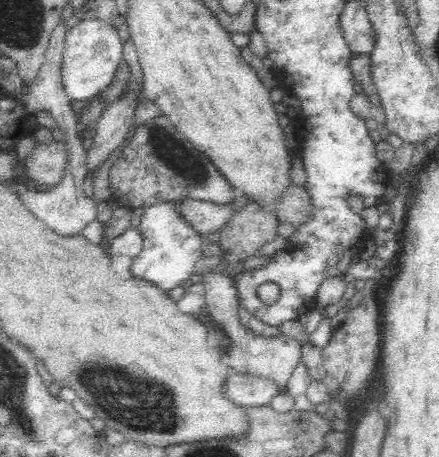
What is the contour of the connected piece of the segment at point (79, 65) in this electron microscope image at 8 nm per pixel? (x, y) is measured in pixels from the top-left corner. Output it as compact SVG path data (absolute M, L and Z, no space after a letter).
M96 15L81 20L67 30L65 46L63 50L63 65L61 77L63 87L71 101L89 100L96 97L98 93L104 91L116 70L118 64L123 60L123 44L119 32L108 23L105 23Z

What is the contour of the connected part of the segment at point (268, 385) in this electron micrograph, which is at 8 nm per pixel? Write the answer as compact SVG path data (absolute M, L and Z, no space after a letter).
M236 373L227 380L223 395L233 400L238 406L257 407L268 405L274 396L283 391L284 388L278 387L270 379Z

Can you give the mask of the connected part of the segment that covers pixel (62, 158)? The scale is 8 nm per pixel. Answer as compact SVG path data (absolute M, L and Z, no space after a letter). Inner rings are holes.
M61 141L36 142L30 155L25 158L25 170L32 184L56 186L66 170L66 146Z

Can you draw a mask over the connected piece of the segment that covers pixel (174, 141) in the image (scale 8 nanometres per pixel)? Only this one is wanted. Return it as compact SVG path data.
M164 114L136 127L120 156L110 166L110 190L115 204L134 211L166 201L194 199L227 205L236 198L234 188L212 161L186 140Z

